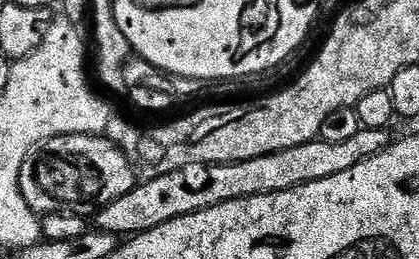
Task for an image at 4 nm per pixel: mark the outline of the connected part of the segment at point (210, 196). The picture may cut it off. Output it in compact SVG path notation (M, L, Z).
M363 128L359 132L355 132L355 136L351 136L351 140L343 140L339 144L327 144L314 140L283 152L255 156L255 160L224 162L223 164L187 164L175 172L167 172L167 176L142 181L134 186L131 192L127 192L127 196L119 196L119 200L100 207L95 215L95 221L97 221L95 226L96 229L103 232L118 236L132 236L147 232L151 228L159 228L159 224L167 224L167 220L175 220L179 216L187 216L191 212L203 212L203 208L215 208L215 204L223 204L227 200L287 192L291 188L306 186L315 180L327 180L327 176L339 176L339 172L347 172L347 168L355 168L355 164L363 164L363 160L371 160L371 156L379 156L388 150L391 145L389 133L388 129L366 130Z

